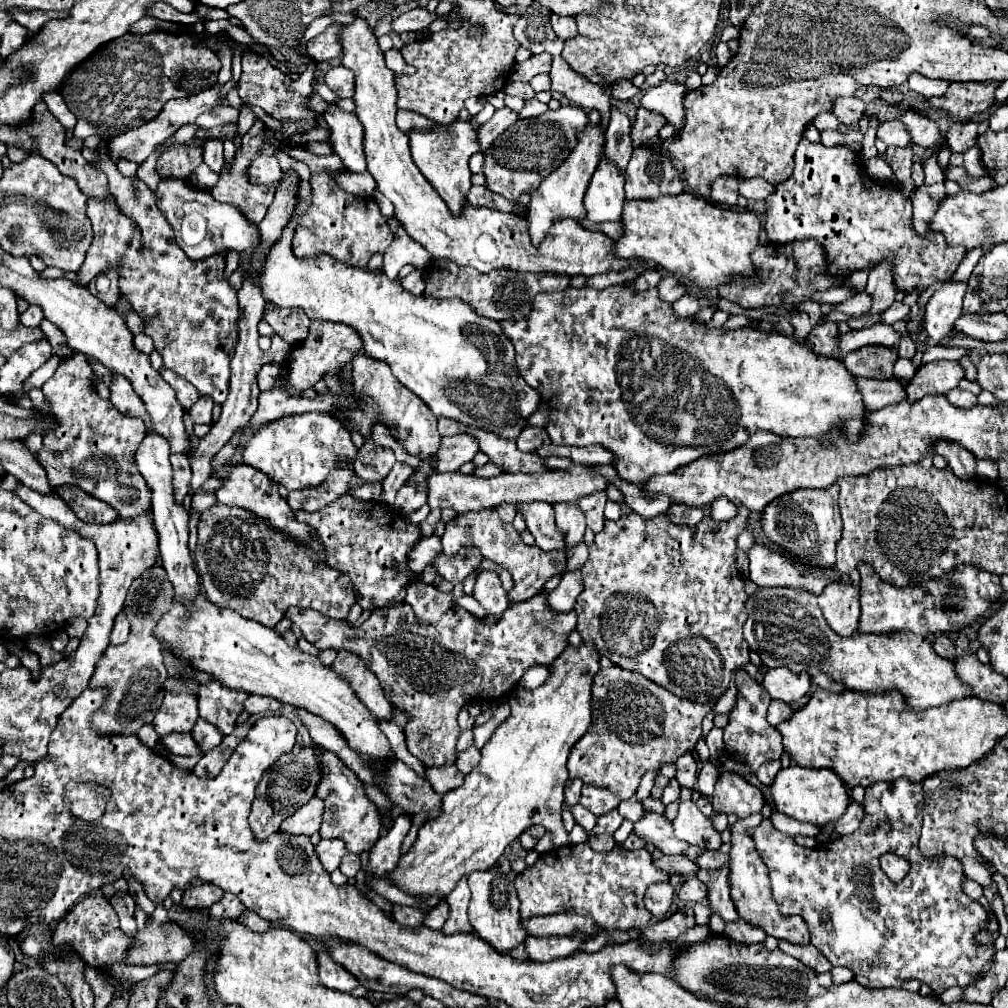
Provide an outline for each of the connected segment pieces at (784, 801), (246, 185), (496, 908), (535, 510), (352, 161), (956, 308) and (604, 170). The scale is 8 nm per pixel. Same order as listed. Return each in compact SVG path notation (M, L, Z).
M800 765L780 769L770 785L770 793L772 793L772 801L774 801L776 811L780 811L792 819L804 821L804 823L814 823L818 827L824 827L830 821L836 821L838 817L842 817L842 813L846 811L846 807L850 803L850 795L846 791L846 785L842 783L842 779L834 771L806 769Z
M259 119L254 122L254 127L250 129L248 135L244 135L242 139L242 149L236 153L236 161L232 163L230 169L222 169L220 173L220 179L218 179L218 185L210 191L212 197L220 203L230 203L230 205L236 205L246 219L250 219L252 223L260 223L274 199L274 193L276 193L276 187L268 187L268 185L252 185L248 181L248 165L250 165L250 159L266 145L266 139L264 139L264 124Z
M502 861L500 867L494 867L490 871L474 871L468 875L468 885L472 891L472 899L468 905L468 917L474 931L496 949L496 953L510 953L516 949L516 945L524 943L526 929L522 929L522 917L518 913L520 901L516 897L514 887L516 873L510 869L510 861Z
M536 501L518 505L518 509L524 513L524 521L528 525L528 531L536 539L536 547L544 551L564 551L566 539L564 533L554 523L554 511L550 505Z
M328 105L324 121L330 127L334 153L342 159L348 171L366 171L366 159L362 149L362 123L354 113L342 111L338 105Z
M946 281L934 291L924 309L924 329L930 339L940 341L952 335L952 323L962 313L962 299L966 295L966 283Z
M608 159L600 161L584 197L588 219L594 223L620 221L624 199L626 197L624 197L622 171L614 167Z

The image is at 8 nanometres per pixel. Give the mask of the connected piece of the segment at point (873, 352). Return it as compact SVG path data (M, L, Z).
M862 347L846 355L844 365L854 377L876 377L890 379L892 367L898 359L898 353L890 347Z

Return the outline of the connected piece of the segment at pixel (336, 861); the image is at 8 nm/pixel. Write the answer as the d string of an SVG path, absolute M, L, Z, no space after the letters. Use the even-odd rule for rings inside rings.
M322 839L314 851L318 853L318 859L322 861L322 867L332 873L338 869L340 865L340 859L346 855L346 849L344 849L344 843L340 839Z

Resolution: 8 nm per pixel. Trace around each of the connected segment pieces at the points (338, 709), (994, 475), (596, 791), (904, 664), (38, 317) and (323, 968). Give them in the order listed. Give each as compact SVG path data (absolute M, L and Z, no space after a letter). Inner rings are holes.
M198 595L194 601L174 599L170 613L164 613L162 621L154 627L154 637L158 637L170 653L186 661L192 669L208 673L222 685L256 695L270 695L280 703L306 709L308 713L332 723L342 733L348 747L362 757L362 763L368 765L374 775L382 775L386 765L398 761L386 735L382 735L376 717L358 699L350 683L332 667L322 665L316 655L308 655L298 647L286 645L274 629L242 619L234 609L218 609L216 605L210 605L206 597Z
M977 459L976 471L978 476L991 482L998 481L997 463L992 460Z
M584 785L582 787L582 795L580 795L580 803L592 811L596 817L616 809L620 805L620 797L612 795L608 789L600 789L600 787L592 787L592 785Z
M758 589L748 597L746 609L746 641L768 669L786 667L794 673L806 671L810 677L822 671L834 681L842 681L852 691L884 693L898 689L912 709L936 707L960 697L970 697L968 687L954 675L954 663L938 657L930 641L922 635L902 631L888 635L854 633L850 637L840 637L824 621L816 595L810 595L806 589Z
M30 305L28 311L20 315L20 323L26 327L38 327L42 319L44 319L44 315L42 315L42 309L38 305Z
M318 951L318 971L320 971L320 981L328 987L328 989L336 989L336 991L352 991L358 981L352 973L348 973L346 969L342 969L342 965L334 963L332 957L326 951Z

